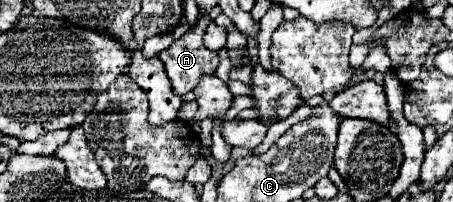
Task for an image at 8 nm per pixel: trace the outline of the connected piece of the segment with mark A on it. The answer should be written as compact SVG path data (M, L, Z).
M209 16L199 18L193 30L189 30L185 36L175 40L167 50L159 54L165 64L165 72L173 84L173 92L177 96L195 90L201 76L215 74L219 66L219 54L211 52L203 44L203 34L209 24Z

